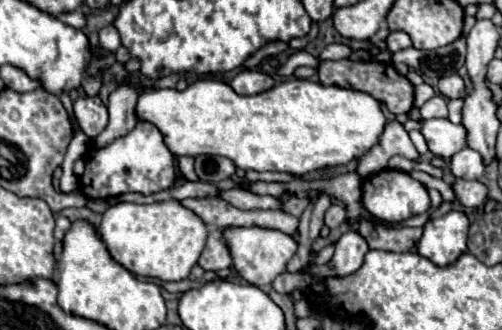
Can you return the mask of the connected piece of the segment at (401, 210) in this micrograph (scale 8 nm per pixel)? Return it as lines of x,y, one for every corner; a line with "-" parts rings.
384,169
380,173
368,175
362,181
362,207
384,221
404,221
408,217
422,215
424,211
430,209
430,197
428,191
424,191
424,185
410,177
406,171
396,171
396,169

